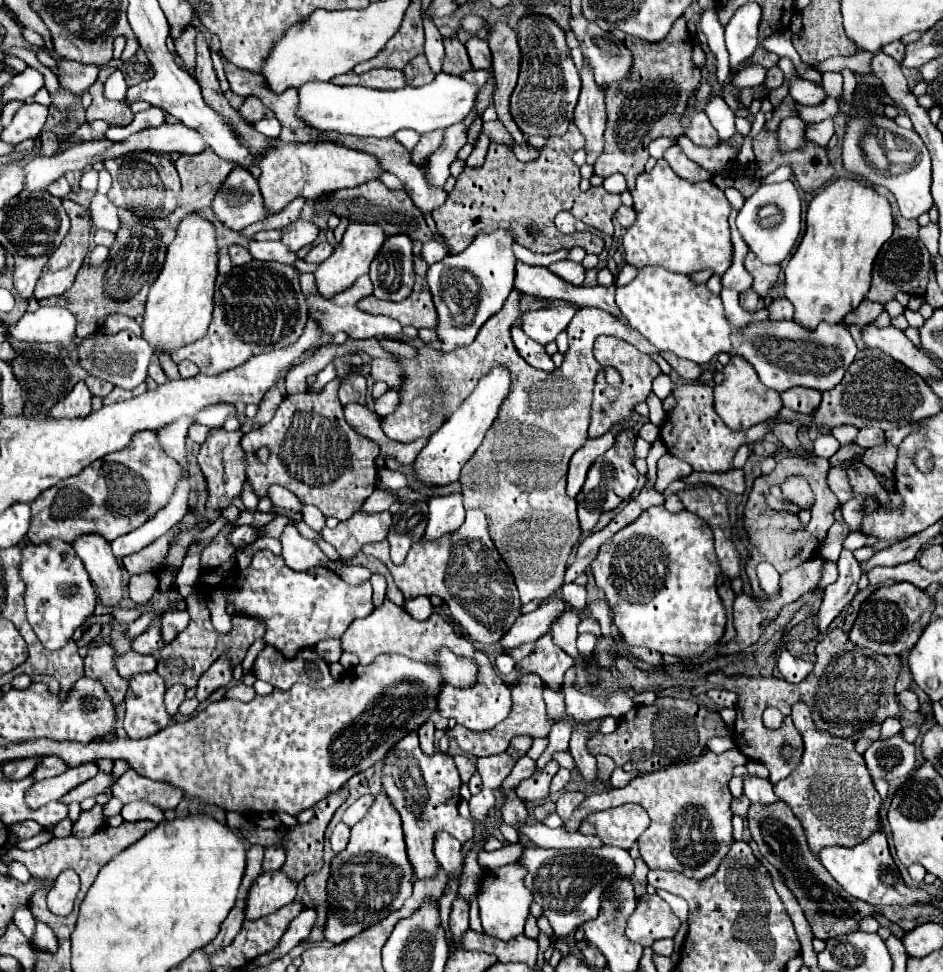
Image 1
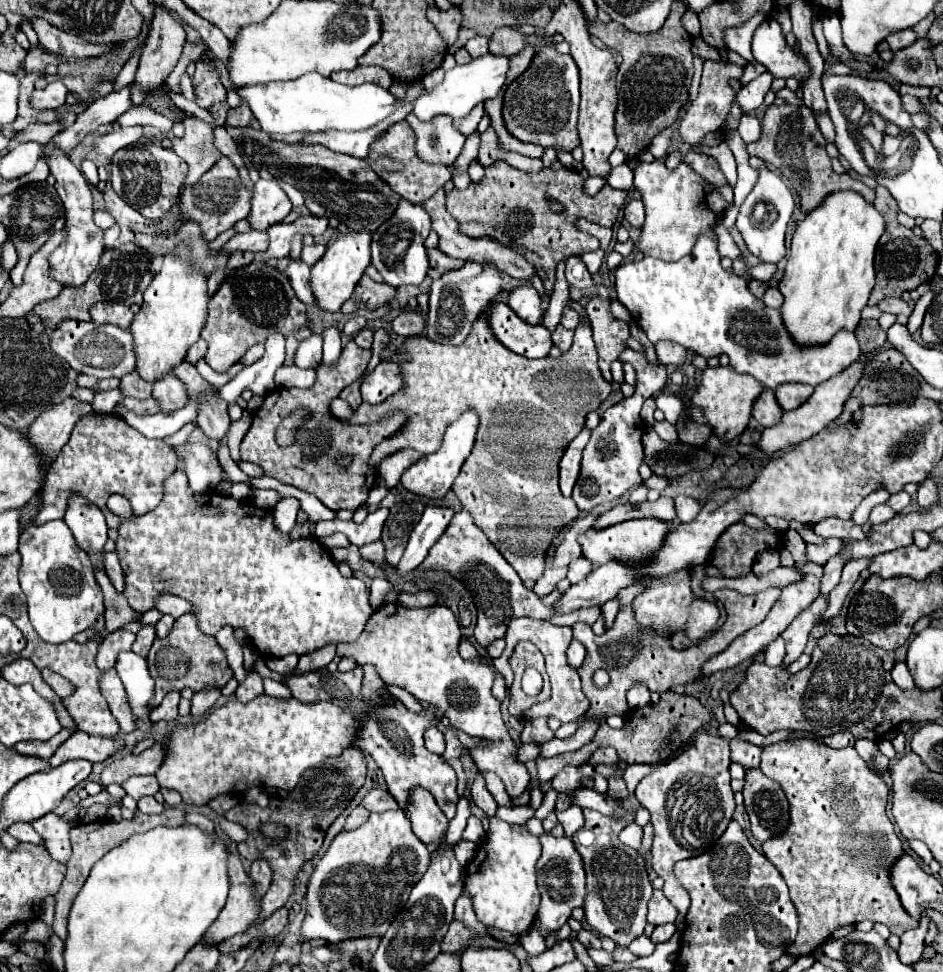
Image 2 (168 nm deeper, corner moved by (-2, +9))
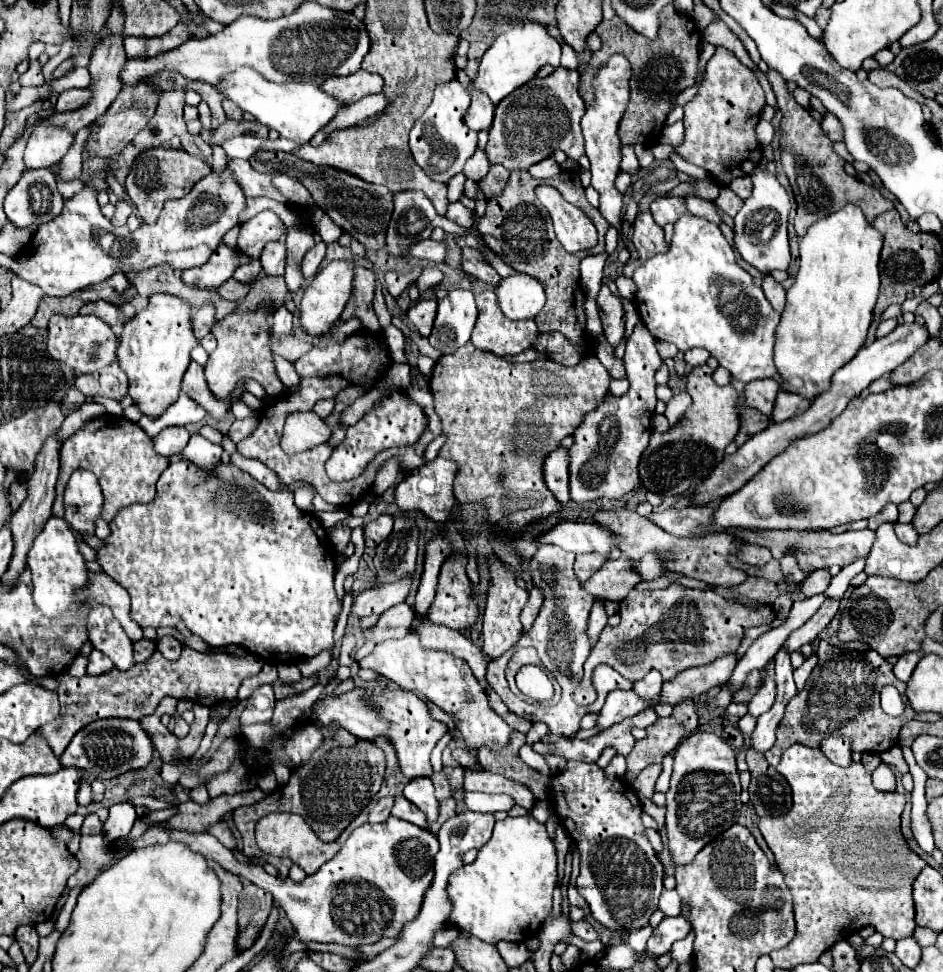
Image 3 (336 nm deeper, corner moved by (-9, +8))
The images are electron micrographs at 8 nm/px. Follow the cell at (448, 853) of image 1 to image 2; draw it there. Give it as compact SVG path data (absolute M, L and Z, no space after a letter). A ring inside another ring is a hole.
M415 789L409 807L409 819L413 823L413 833L425 843L441 843L447 835L449 819L441 813L433 797L425 789Z

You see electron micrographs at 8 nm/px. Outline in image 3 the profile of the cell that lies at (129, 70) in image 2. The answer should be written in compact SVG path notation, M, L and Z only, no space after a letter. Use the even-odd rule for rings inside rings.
M87 126L76 133L74 144L59 162L59 168L56 174L56 179L58 181L70 181L78 179L81 176L82 152L89 134L90 126Z

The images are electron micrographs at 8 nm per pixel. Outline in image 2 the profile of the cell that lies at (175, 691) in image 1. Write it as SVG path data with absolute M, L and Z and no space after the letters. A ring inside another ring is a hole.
M179 691L167 693L165 699L161 701L161 705L151 711L151 721L161 721L161 719L173 721L173 719L177 719L177 717L179 717L179 715L177 715L177 703L179 703L179 699L181 699Z

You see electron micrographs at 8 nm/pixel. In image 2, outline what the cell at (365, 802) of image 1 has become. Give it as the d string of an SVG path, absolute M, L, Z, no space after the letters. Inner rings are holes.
M371 789L363 797L361 807L365 807L367 811L387 811L387 809L397 809L397 801L385 789Z

